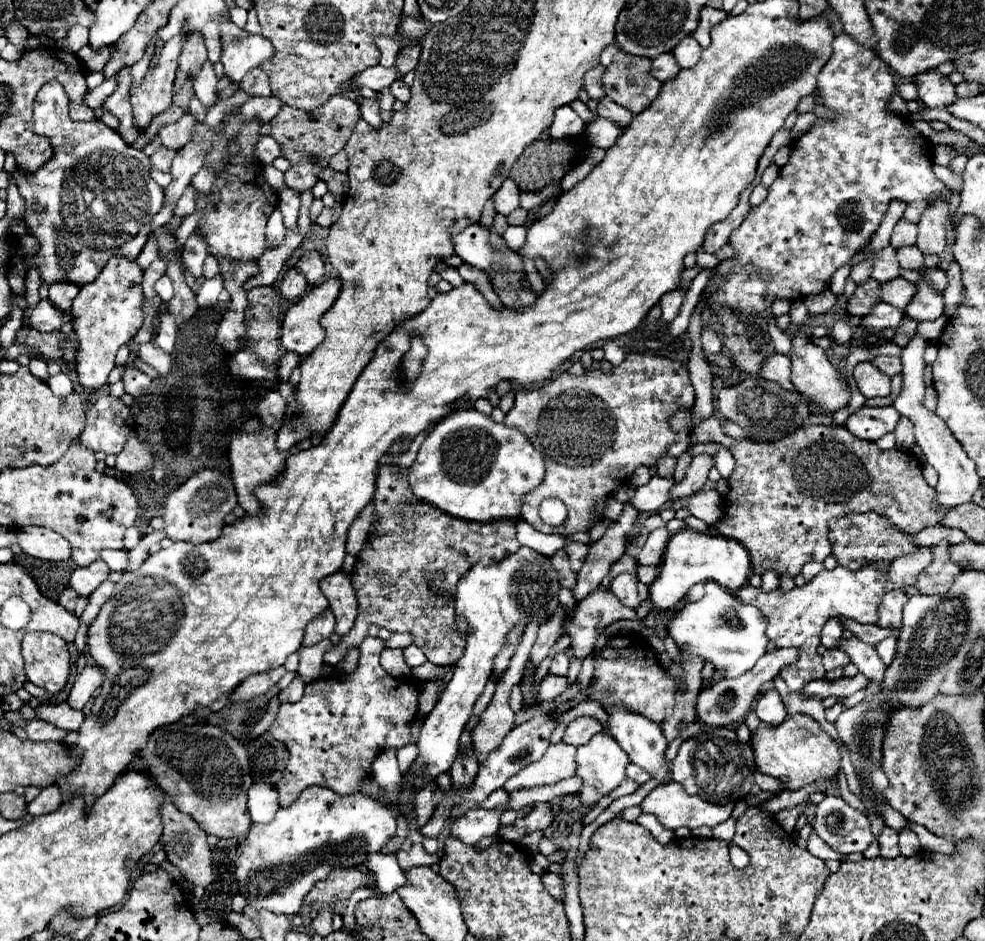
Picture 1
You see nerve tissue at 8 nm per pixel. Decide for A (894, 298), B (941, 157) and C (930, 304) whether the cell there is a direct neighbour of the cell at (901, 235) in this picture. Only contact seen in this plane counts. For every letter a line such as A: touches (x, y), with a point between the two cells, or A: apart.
A: apart
B: apart
C: apart

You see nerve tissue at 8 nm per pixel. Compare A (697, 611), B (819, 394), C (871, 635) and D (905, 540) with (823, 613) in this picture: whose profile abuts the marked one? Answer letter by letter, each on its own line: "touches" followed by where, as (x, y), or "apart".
A: touches (760, 611)
B: apart
C: touches (857, 620)
D: touches (860, 566)

